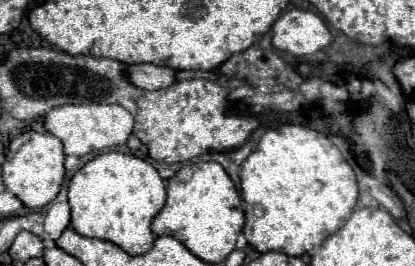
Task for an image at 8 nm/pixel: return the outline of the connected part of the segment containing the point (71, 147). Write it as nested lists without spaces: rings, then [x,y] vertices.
[[[81,103],[81,105],[61,105],[45,113],[45,131],[63,141],[65,155],[87,155],[91,151],[103,151],[127,143],[133,131],[133,115],[121,105],[103,105],[103,103]]]

